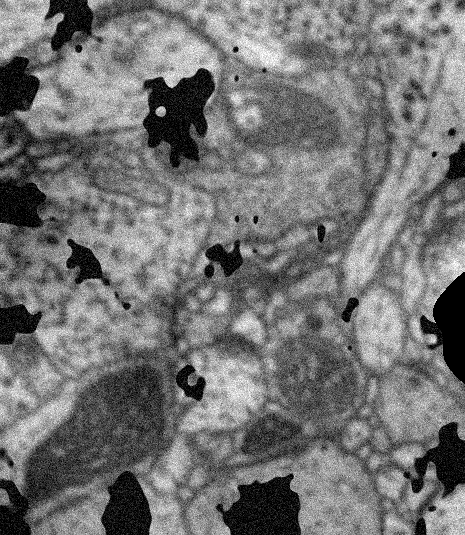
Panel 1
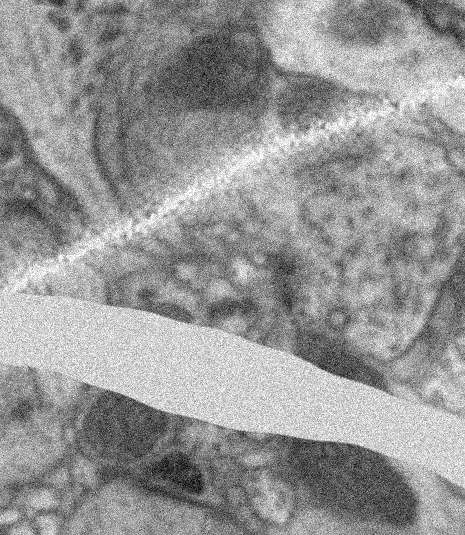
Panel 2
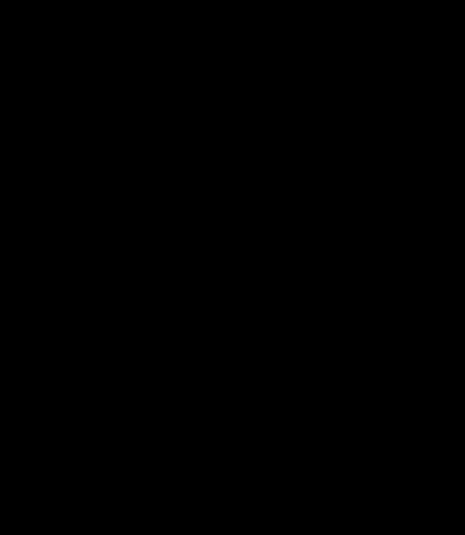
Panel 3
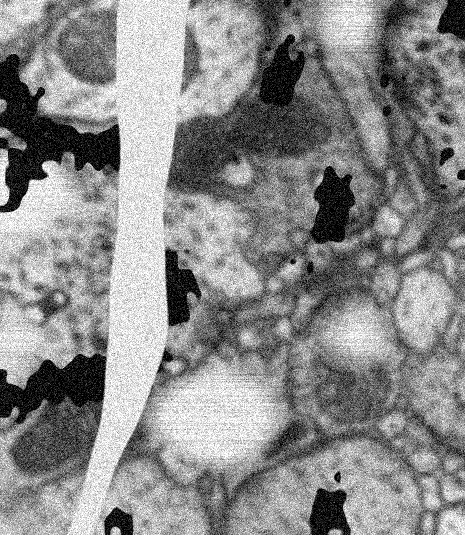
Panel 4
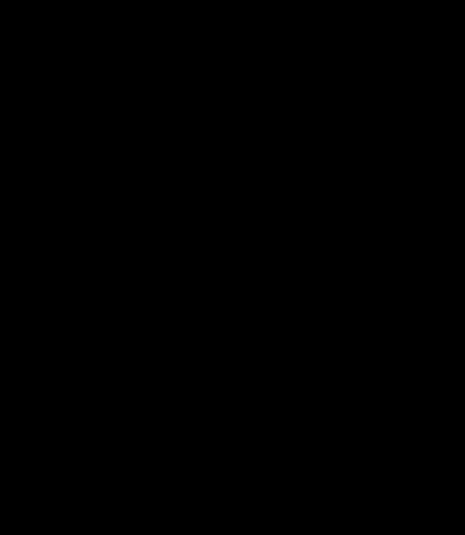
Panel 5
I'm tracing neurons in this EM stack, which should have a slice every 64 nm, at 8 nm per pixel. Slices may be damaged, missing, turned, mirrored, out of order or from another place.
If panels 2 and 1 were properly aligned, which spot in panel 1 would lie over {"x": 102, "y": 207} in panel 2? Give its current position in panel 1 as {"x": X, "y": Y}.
{"x": 379, "y": 222}

